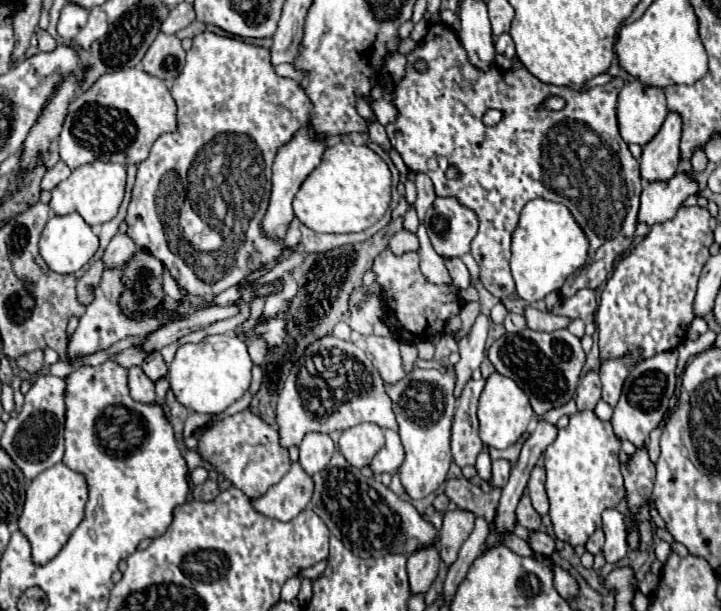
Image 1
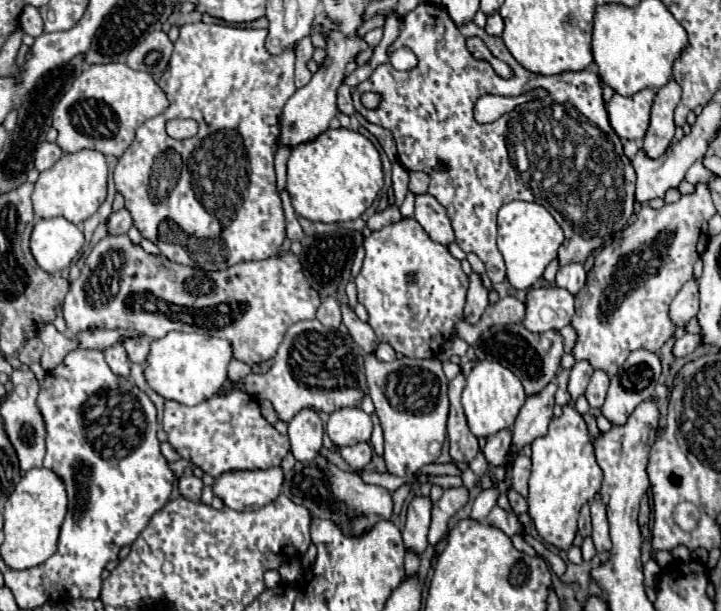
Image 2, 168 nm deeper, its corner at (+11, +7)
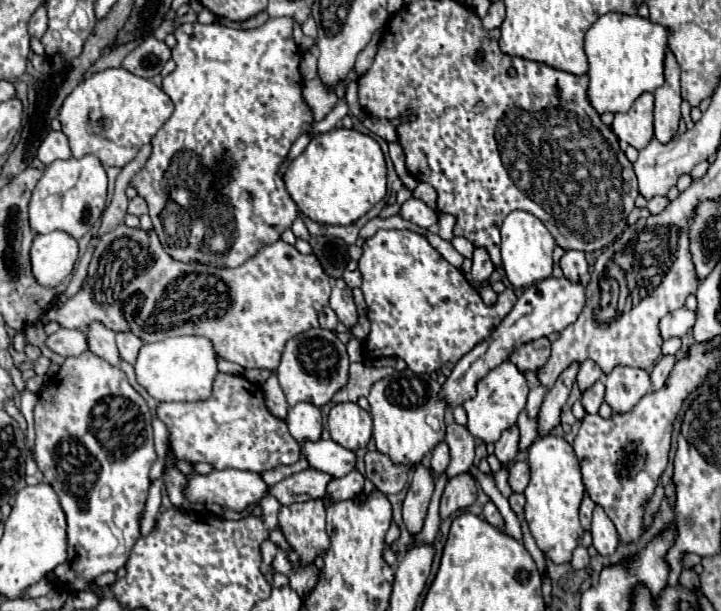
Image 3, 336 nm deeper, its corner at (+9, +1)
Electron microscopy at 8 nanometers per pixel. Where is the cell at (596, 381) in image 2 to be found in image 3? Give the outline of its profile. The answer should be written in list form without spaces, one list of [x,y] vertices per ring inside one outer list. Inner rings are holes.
[[[597,381],[593,387],[589,387],[587,391],[583,391],[583,397],[581,397],[581,403],[585,407],[587,413],[595,415],[603,403],[603,397],[605,397],[605,385],[603,381]]]

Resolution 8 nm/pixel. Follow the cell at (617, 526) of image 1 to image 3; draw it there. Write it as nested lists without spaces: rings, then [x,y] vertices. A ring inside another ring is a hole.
[[[597,505],[593,511],[593,525],[591,525],[591,535],[593,535],[593,547],[599,551],[599,555],[607,557],[613,555],[619,539],[617,539],[617,531],[611,523],[611,519],[605,515],[605,511]]]

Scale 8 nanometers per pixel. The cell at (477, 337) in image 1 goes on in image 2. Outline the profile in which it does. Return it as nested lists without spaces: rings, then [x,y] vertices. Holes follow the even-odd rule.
[[[477,273],[469,275],[469,289],[467,289],[467,303],[465,303],[465,321],[467,323],[479,323],[485,307],[487,307],[487,289],[481,283],[481,277]]]

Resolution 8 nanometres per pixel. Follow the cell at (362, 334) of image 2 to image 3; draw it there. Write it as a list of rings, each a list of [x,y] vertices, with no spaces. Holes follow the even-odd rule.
[[[343,279],[335,281],[329,305],[347,329],[353,329],[357,325],[357,309],[355,309],[355,303],[353,303],[353,295],[351,295],[351,289],[345,285]]]

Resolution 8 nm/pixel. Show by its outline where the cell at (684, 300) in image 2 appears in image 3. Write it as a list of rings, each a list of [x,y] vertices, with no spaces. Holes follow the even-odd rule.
[[[681,307],[681,309],[667,313],[661,319],[659,329],[661,329],[663,339],[669,339],[669,337],[683,337],[693,325],[695,325],[695,311]]]

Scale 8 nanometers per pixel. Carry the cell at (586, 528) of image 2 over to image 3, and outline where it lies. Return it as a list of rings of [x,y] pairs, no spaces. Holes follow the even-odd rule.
[[[585,497],[583,503],[581,503],[581,511],[579,511],[579,515],[581,515],[581,525],[583,525],[585,531],[591,529],[591,513],[593,513],[593,509],[595,509],[595,503],[593,503],[589,497]]]

